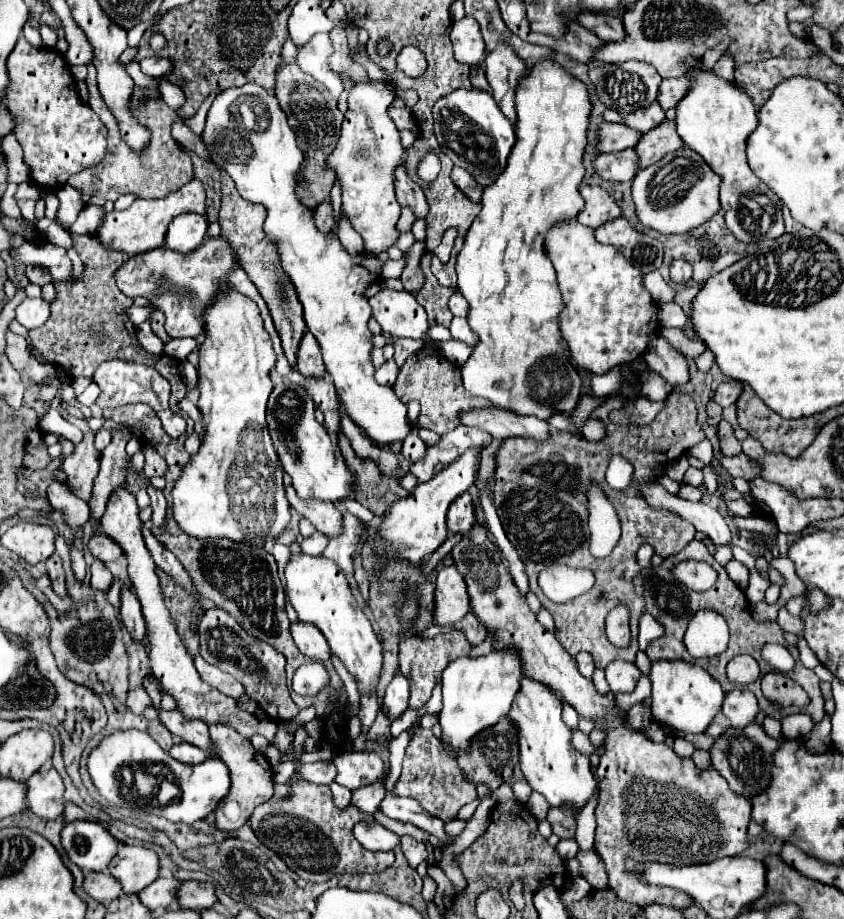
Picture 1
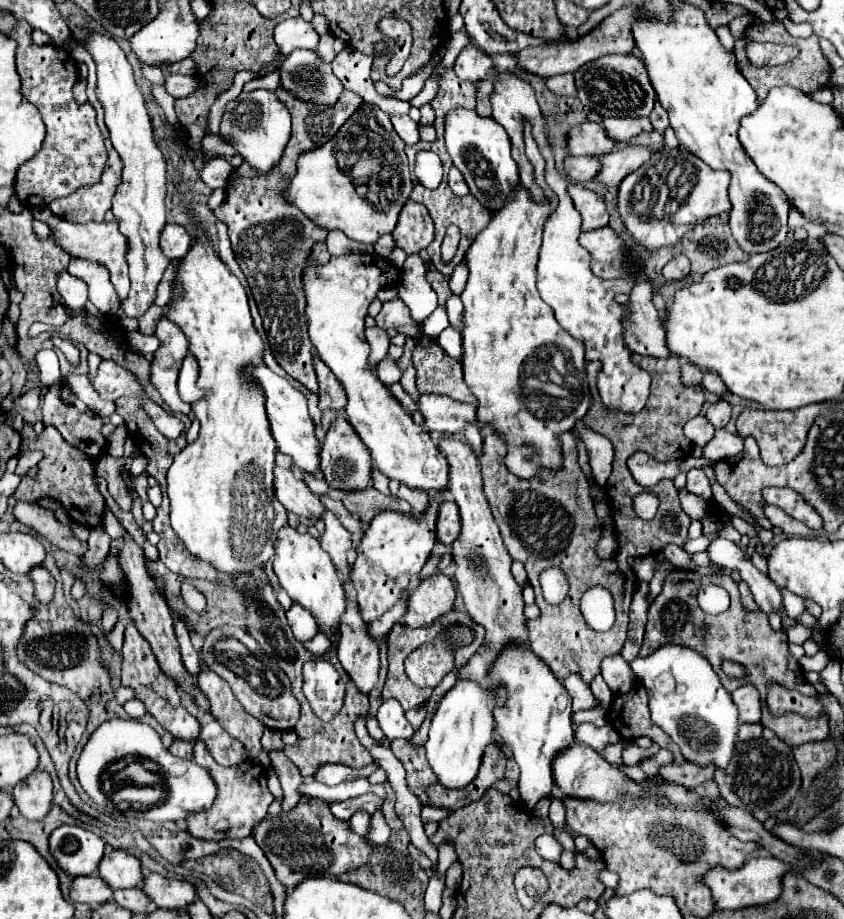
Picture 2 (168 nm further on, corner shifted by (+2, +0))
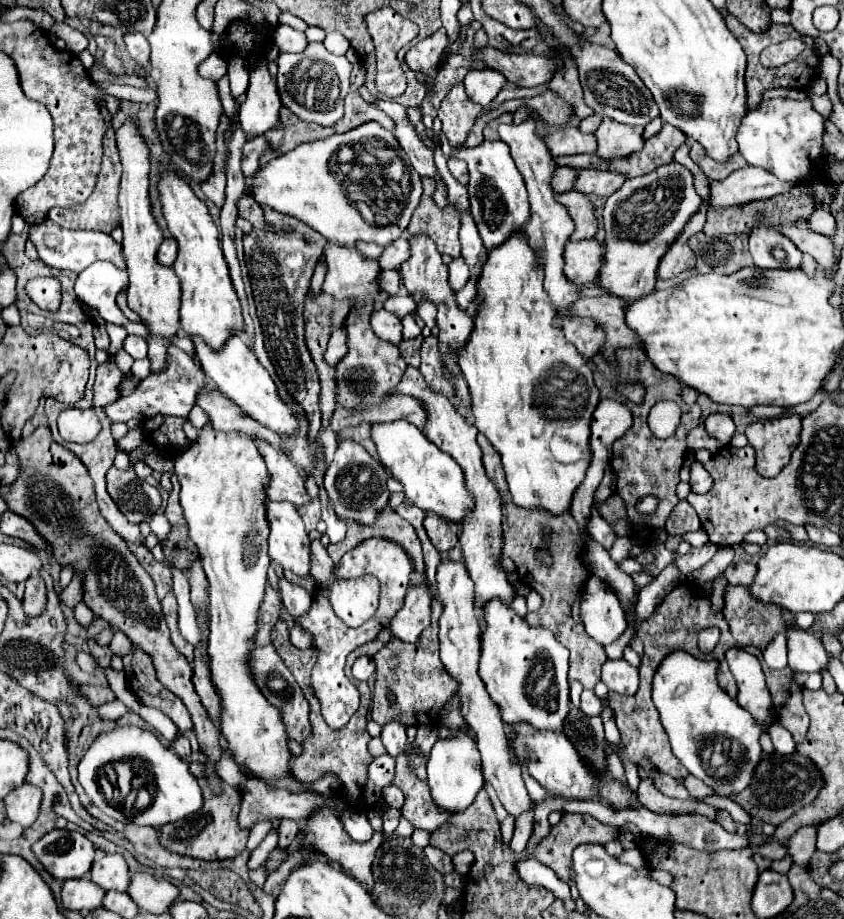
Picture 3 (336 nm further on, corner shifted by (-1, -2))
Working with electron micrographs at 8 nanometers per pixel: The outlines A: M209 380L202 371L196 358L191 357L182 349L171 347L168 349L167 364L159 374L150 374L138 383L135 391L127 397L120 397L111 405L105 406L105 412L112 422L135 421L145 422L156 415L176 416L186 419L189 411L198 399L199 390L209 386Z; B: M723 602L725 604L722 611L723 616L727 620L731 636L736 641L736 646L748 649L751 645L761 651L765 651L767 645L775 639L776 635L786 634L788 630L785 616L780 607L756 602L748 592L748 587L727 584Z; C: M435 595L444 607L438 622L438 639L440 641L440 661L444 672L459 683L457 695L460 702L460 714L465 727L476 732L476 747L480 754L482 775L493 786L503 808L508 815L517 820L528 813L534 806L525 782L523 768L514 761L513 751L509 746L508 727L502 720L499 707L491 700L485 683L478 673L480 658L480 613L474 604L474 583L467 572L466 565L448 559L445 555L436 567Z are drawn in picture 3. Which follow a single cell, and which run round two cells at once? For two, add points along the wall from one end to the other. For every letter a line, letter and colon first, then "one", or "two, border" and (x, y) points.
A: one
B: one
C: one

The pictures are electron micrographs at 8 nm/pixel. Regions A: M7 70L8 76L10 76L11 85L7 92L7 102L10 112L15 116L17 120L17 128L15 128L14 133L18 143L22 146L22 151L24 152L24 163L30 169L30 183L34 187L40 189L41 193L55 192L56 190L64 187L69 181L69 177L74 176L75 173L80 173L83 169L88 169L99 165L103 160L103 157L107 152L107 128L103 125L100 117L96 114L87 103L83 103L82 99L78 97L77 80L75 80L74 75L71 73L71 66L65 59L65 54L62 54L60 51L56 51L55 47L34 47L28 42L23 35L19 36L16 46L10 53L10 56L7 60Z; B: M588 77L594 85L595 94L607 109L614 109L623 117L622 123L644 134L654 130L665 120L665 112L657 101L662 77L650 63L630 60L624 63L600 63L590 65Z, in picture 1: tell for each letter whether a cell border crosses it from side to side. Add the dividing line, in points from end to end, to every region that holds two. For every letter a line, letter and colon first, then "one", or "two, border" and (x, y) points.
A: one
B: two, border (656, 100), (648, 106), (629, 112), (623, 117)

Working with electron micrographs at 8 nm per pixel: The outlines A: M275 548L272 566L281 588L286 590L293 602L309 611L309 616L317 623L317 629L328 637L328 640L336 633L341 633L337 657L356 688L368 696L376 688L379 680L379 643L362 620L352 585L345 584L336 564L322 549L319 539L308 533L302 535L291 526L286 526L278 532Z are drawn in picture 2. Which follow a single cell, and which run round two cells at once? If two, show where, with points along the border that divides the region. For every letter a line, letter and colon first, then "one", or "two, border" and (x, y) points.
A: two, border (346, 585), (346, 610), (342, 615), (341, 632)

